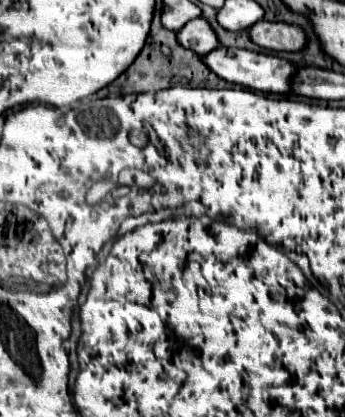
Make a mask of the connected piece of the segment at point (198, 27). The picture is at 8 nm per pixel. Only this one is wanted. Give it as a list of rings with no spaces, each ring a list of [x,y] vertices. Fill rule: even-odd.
[[[204,17],[194,19],[194,21],[188,21],[184,25],[184,29],[178,31],[178,39],[180,39],[180,43],[184,47],[196,51],[198,55],[210,53],[212,49],[218,49],[220,47],[220,41],[218,41],[216,31],[212,29],[212,25]]]

